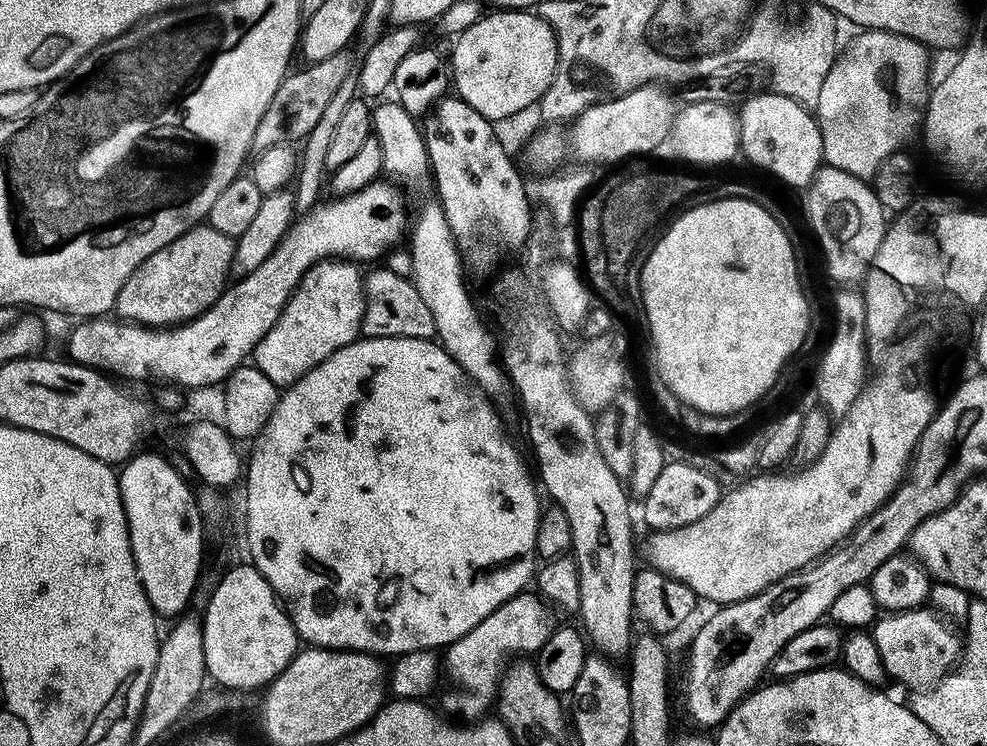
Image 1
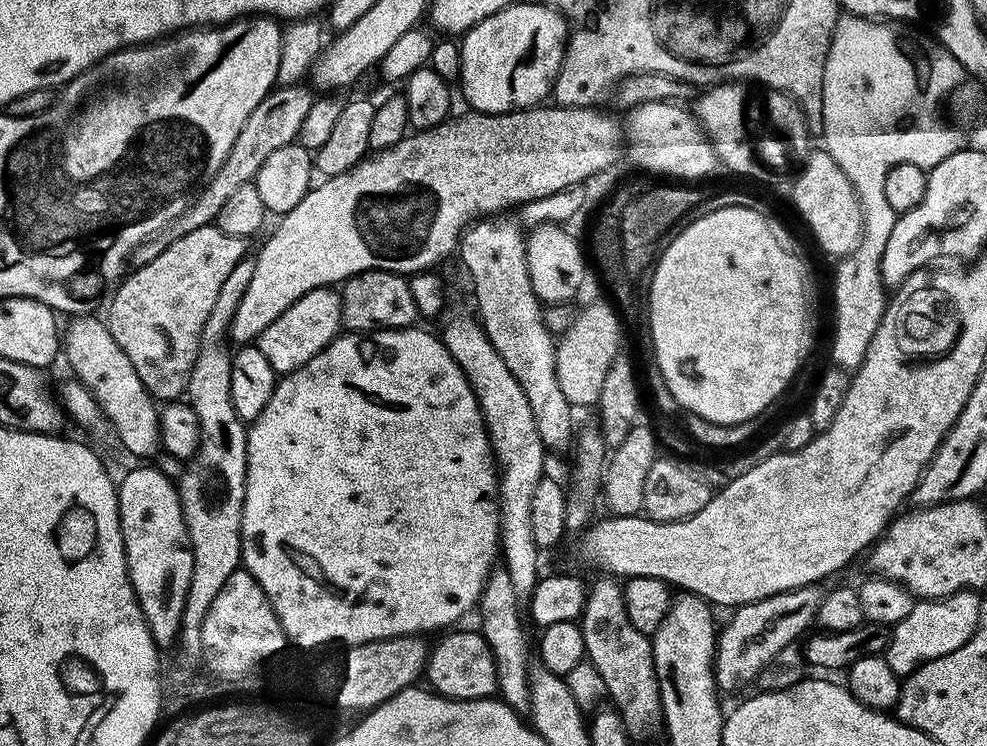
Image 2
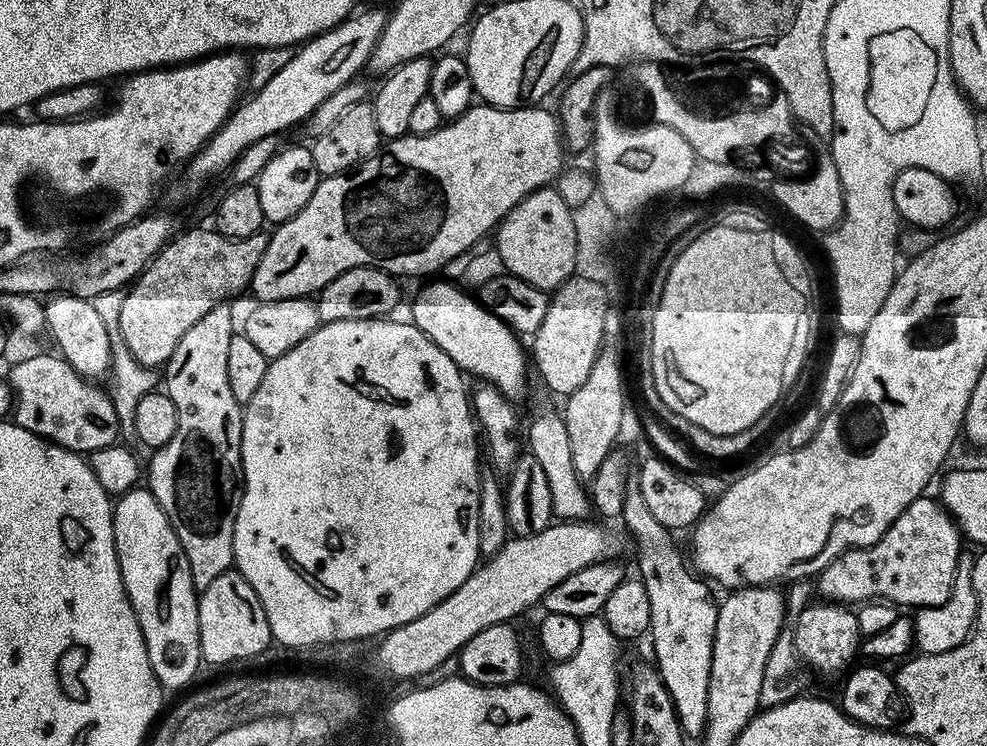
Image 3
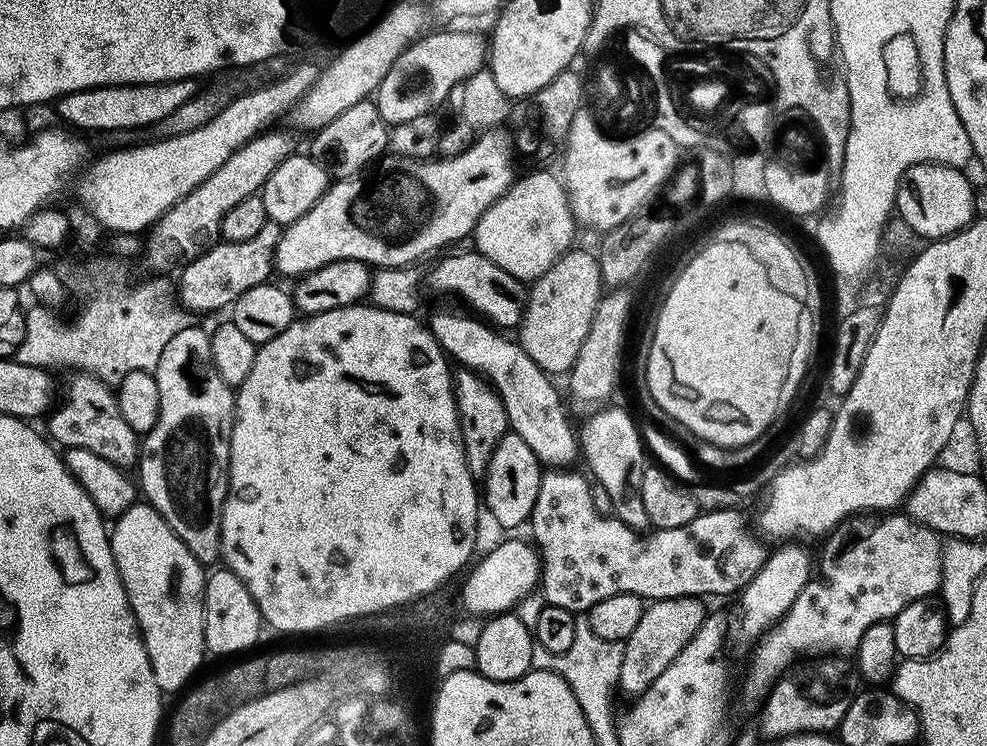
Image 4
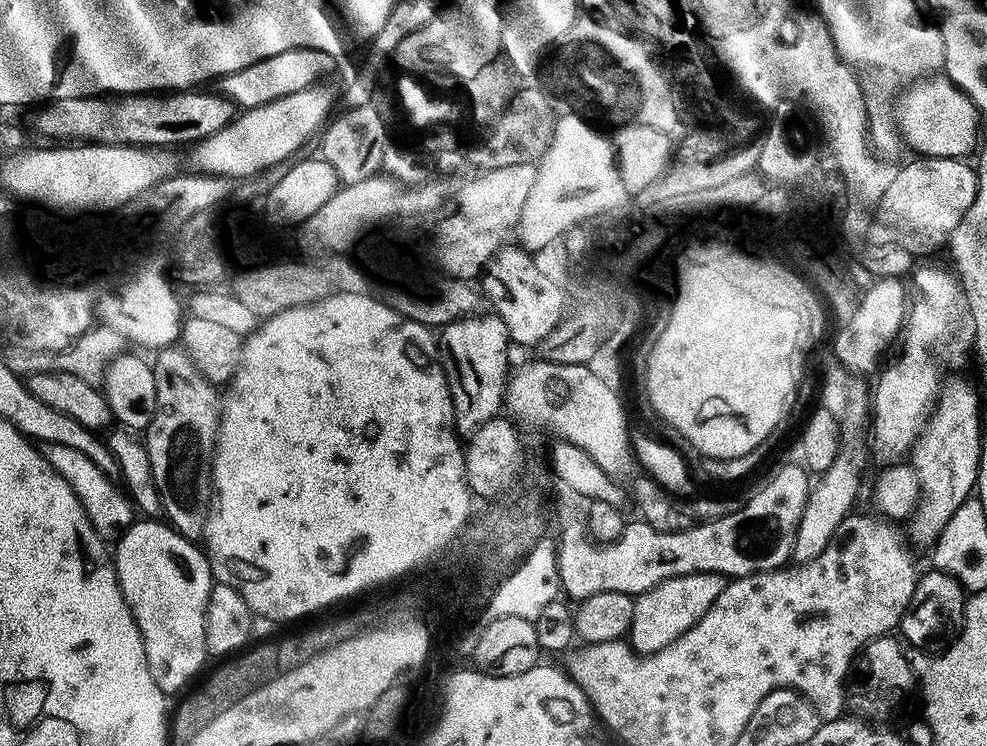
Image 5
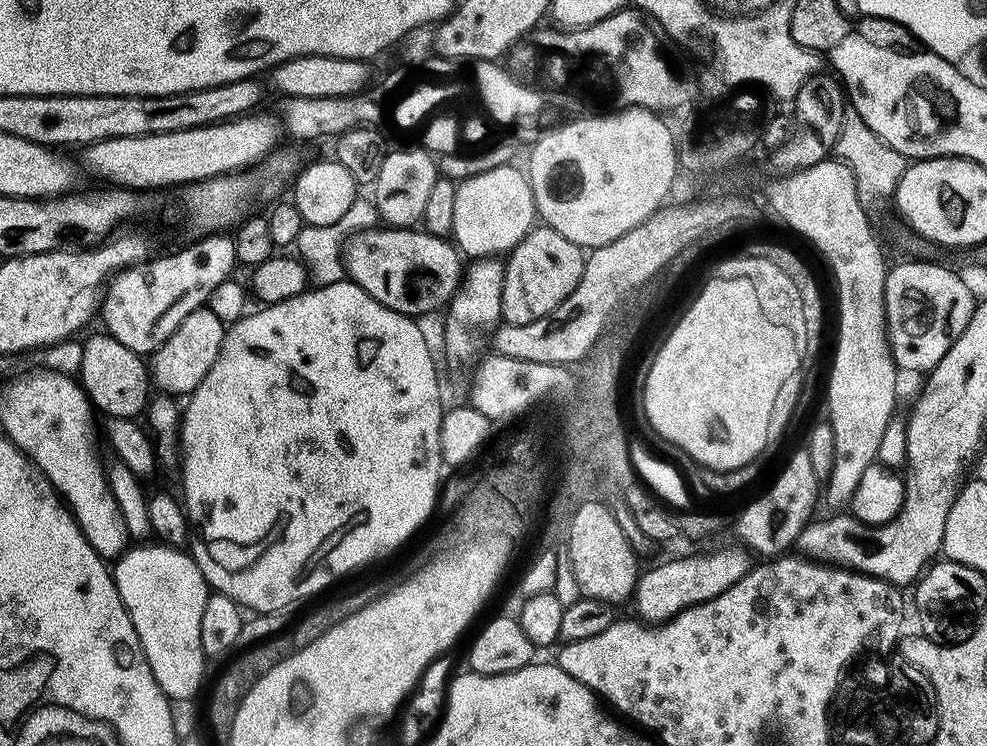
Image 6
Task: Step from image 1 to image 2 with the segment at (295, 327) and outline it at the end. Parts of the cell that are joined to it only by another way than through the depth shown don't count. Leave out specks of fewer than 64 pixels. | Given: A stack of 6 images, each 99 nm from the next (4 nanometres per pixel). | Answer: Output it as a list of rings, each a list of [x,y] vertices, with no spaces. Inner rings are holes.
[[[335,287],[315,288],[310,290],[290,310],[286,310],[266,330],[262,330],[258,341],[258,347],[262,354],[266,354],[266,362],[278,374],[287,374],[298,370],[314,354],[321,352],[333,338],[342,332],[342,302],[340,293]]]

